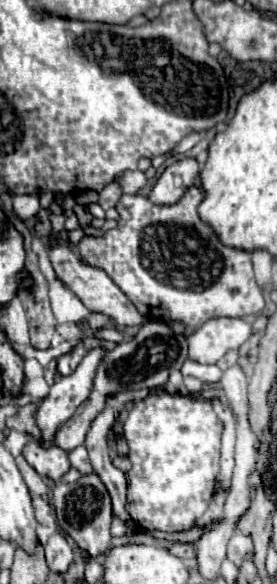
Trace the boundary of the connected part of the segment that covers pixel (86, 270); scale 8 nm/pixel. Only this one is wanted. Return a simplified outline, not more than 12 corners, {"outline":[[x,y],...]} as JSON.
{"outline":[[64,242],[48,252],[58,280],[90,312],[118,326],[142,326],[142,316],[100,268]]}

